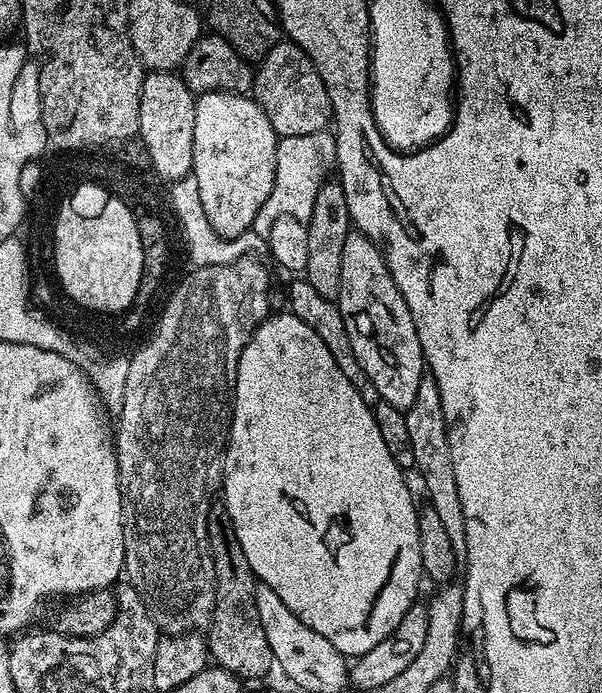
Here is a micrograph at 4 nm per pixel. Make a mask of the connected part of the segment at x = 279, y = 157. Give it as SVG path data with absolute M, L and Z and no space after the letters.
M327 135L314 136L282 136L276 145L276 173L270 198L256 215L255 227L267 230L279 216L298 218L305 222L312 217L314 198L318 198L318 190L326 182L328 171L334 168L334 144Z

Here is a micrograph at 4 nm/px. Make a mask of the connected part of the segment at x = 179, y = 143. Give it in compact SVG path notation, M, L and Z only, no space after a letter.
M149 71L144 77L143 129L148 140L151 157L159 172L165 177L180 176L181 172L192 171L194 158L194 110L196 96L186 86L183 75L175 71Z

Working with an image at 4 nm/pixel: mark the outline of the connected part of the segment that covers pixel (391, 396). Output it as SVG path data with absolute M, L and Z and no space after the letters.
M355 230L349 231L346 246L342 246L342 286L338 303L342 322L346 322L346 334L350 334L350 346L354 346L354 358L358 358L370 382L374 382L381 401L407 410L414 403L418 386L422 386L426 374L418 330L414 318L410 318L410 306L406 306L406 298L402 298L384 261L381 245Z

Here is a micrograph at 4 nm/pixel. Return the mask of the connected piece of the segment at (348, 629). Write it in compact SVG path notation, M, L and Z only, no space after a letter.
M284 310L281 316L269 315L256 327L252 339L242 350L240 365L236 371L236 387L234 389L234 407L230 412L228 442L222 457L224 479L222 481L222 501L229 512L234 533L238 543L250 562L250 569L257 581L265 588L272 588L290 610L310 630L318 630L330 646L334 646L344 657L355 658L374 650L382 638L386 638L402 622L406 610L417 603L420 592L420 580L425 579L422 566L422 546L418 538L418 504L412 501L412 492L404 481L406 472L398 466L386 446L382 433L375 422L375 414L369 404L362 402L362 394L350 386L350 378L338 370L338 362L334 362L334 354L326 350L326 342L302 322L302 318Z

